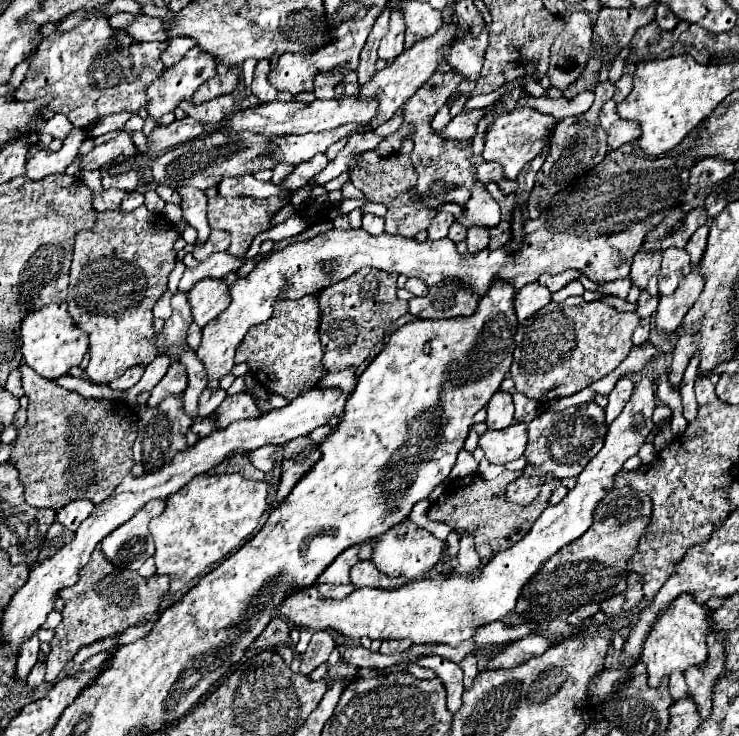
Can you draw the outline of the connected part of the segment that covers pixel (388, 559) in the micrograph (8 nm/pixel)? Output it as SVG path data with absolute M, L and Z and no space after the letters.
M404 520L404 524L396 524L392 532L384 532L384 536L376 538L372 542L372 562L380 572L386 572L388 576L406 576L408 580L416 580L418 576L430 572L434 564L440 560L444 542L432 536L428 530L418 528L414 522Z

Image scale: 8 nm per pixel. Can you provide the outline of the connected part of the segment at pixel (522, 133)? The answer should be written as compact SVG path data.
M516 108L510 114L502 114L500 118L496 118L490 126L488 126L488 134L486 134L486 146L484 146L484 160L494 160L498 164L502 164L504 168L504 176L510 180L518 178L518 172L530 162L534 160L538 154L544 152L546 144L544 138L550 136L556 128L558 120L554 116L548 114L540 114L534 108Z

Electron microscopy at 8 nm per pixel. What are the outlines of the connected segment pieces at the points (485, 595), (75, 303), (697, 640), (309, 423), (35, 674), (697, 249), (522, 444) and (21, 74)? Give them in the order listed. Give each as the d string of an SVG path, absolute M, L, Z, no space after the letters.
M644 376L636 388L632 398L628 400L626 408L622 410L622 414L618 416L616 422L610 424L608 434L606 434L606 442L604 448L586 464L586 468L580 472L580 476L576 478L576 486L564 496L564 500L558 506L548 506L542 516L534 522L532 530L512 548L498 552L480 572L470 574L470 576L446 576L446 578L438 578L438 580L416 580L416 582L408 582L396 590L380 590L380 588L356 588L348 598L344 600L326 600L318 594L316 586L310 588L292 588L292 592L288 592L288 596L280 602L280 608L276 612L278 618L288 620L292 626L296 628L310 628L310 630L336 630L340 634L344 634L346 638L362 638L368 636L370 640L402 640L408 638L414 644L448 644L448 646L458 646L464 640L470 640L472 634L490 622L496 622L500 618L504 618L506 614L514 612L516 600L520 590L524 588L524 584L538 572L538 568L552 556L556 554L560 548L564 548L566 544L574 542L576 538L580 538L592 524L594 520L594 510L596 504L612 490L614 484L614 476L622 470L624 462L630 456L636 456L638 450L642 448L642 444L648 440L648 434L652 432L652 412L656 408L656 392L654 392L656 380L652 376Z
M140 206L132 212L122 212L120 208L100 212L96 214L96 226L92 230L82 230L76 236L68 296L82 298L70 298L68 310L76 320L76 326L84 332L90 332L90 364L86 366L86 374L92 382L110 384L128 368L136 364L146 366L156 358L156 348L152 346L152 340L156 336L152 328L152 308L166 292L168 274L176 262L176 254L172 250L172 244L176 240L178 236L172 224L162 214L146 210L146 206Z
M682 594L676 600L670 602L666 612L656 620L652 626L644 650L642 650L642 662L648 670L648 684L656 688L664 676L670 676L674 670L686 670L694 664L702 664L708 656L706 636L710 632L710 620L708 620L708 608L702 604L696 604L692 600L692 594Z
M316 386L316 388L300 394L298 398L294 398L284 408L266 412L258 418L232 422L224 430L214 430L210 436L200 438L194 446L188 446L184 452L178 452L168 464L164 464L156 470L148 470L140 476L128 474L116 486L116 490L112 492L110 498L96 504L92 514L78 526L76 538L70 544L66 544L62 550L58 550L52 558L48 558L42 564L36 564L32 568L28 582L14 594L12 602L4 610L4 626L2 626L4 642L8 642L14 652L18 652L22 642L26 642L28 636L34 636L40 630L40 626L44 624L44 620L48 618L48 614L54 610L54 602L58 598L58 592L62 588L76 584L80 568L84 568L84 564L88 564L90 554L100 544L100 540L104 540L104 536L108 536L108 532L116 530L120 524L128 522L140 508L144 508L148 504L148 500L166 500L170 494L174 494L182 486L186 486L194 476L204 474L210 468L222 464L234 452L246 452L246 450L252 452L256 448L266 446L266 444L282 446L284 442L288 442L292 438L304 436L304 434L312 432L314 428L328 424L332 416L340 416L344 412L346 400L348 400L348 394L336 386L332 386L332 388Z
M36 662L36 666L32 668L32 672L28 674L28 686L36 688L38 684L44 682L44 674L46 674L46 668L44 668L44 662Z
M700 226L698 232L692 234L686 250L690 254L690 262L694 266L700 264L700 256L704 256L704 248L706 248L706 240L708 240L708 226Z
M514 422L506 430L486 430L478 446L484 450L484 456L490 464L508 464L518 460L526 448L526 426Z
M35 50L31 52L30 56L26 60L22 61L20 64L16 66L16 68L14 68L12 72L12 76L8 83L11 84L12 86L15 86L15 89L18 86L20 86L20 84L24 80L30 64L30 58L34 53L35 53Z

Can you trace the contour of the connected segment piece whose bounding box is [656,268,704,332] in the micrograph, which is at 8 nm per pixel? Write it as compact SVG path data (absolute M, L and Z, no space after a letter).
M692 268L684 280L680 280L680 286L672 296L662 296L658 304L658 314L656 314L656 328L662 332L674 332L686 312L692 308L694 300L700 296L704 290L704 276L700 276L698 268Z

